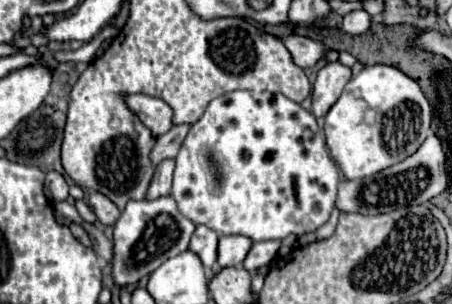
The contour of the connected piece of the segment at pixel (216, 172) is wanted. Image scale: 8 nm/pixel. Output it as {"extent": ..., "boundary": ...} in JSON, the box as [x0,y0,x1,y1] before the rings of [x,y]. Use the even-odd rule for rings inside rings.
{"extent":[170,91,338,241],"boundary":[[[232,91],[222,97],[216,97],[208,103],[204,115],[190,127],[178,155],[176,155],[176,169],[174,169],[174,181],[170,195],[176,201],[180,213],[188,217],[194,225],[206,225],[208,229],[216,231],[218,235],[244,235],[252,241],[270,241],[270,239],[284,239],[288,235],[302,237],[306,233],[314,233],[318,227],[322,227],[336,203],[338,193],[338,167],[330,159],[326,151],[326,141],[320,133],[320,127],[316,123],[316,117],[304,109],[300,103],[290,101],[282,93],[268,93],[268,91]]]}

